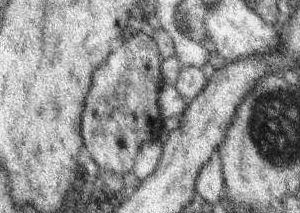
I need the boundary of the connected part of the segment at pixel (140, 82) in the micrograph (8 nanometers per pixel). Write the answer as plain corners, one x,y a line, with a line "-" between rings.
137,32
93,71
83,105
81,137
82,146
99,170
119,175
129,172
140,145
160,131
163,118
156,101
163,85
159,75
162,60
156,43
147,34

